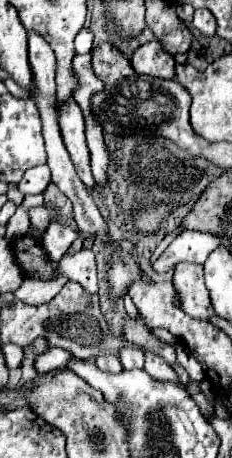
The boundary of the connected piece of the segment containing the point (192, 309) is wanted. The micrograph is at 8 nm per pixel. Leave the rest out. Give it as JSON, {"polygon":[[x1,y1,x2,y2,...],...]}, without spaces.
{"polygon":[[181,262,173,274,173,286,179,296,179,308,193,318,211,320,215,310,209,300,209,292,203,282,203,266]]}

